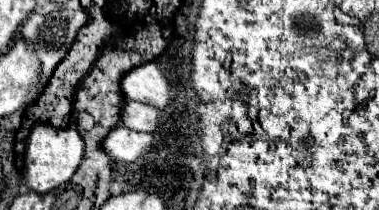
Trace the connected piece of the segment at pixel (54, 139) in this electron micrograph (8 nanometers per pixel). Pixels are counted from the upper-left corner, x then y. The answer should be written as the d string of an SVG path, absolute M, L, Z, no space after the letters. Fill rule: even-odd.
M37 124L29 136L25 152L25 184L37 194L47 194L53 188L71 180L83 160L83 140L75 126L53 128L47 124Z

